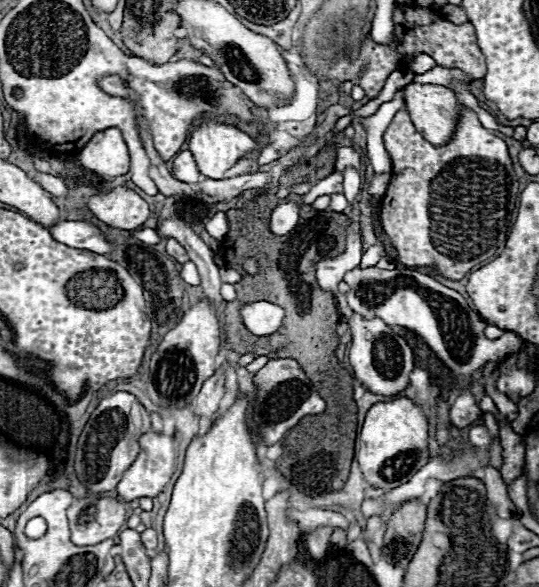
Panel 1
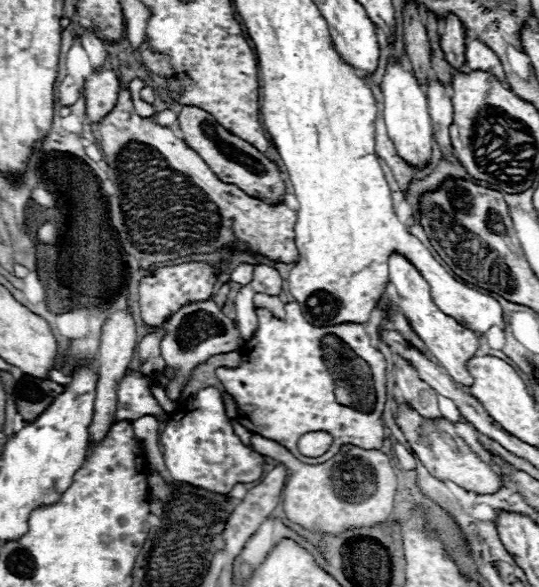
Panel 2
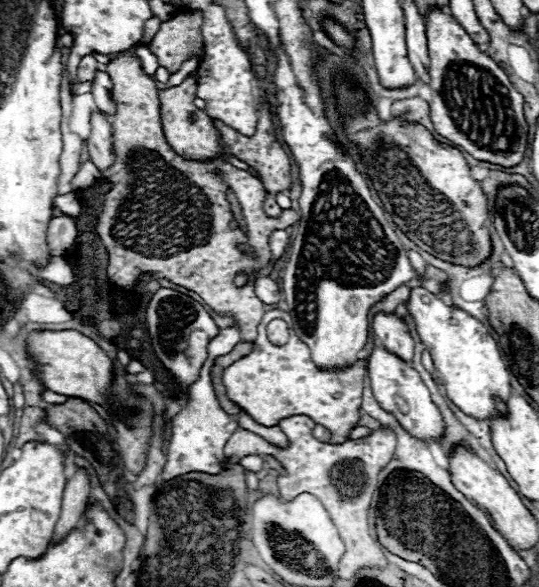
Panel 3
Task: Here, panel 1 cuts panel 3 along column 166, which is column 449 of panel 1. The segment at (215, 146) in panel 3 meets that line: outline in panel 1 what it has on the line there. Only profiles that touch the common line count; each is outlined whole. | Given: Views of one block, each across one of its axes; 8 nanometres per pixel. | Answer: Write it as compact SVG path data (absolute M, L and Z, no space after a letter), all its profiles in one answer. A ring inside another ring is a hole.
M410 82L404 88L404 100L406 100L406 110L410 112L410 118L416 126L416 130L434 146L446 146L458 126L460 120L460 110L462 104L458 102L456 94L446 88L446 86L436 86L436 84L414 84Z

